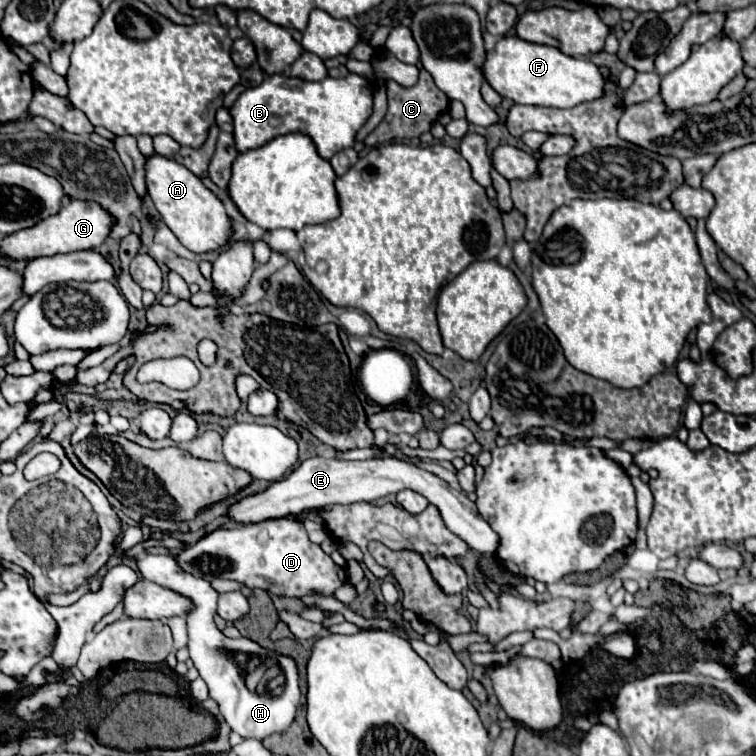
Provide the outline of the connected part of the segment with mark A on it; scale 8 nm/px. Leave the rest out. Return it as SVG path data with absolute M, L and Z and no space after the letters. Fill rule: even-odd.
M153 153L145 157L145 185L161 215L161 221L189 251L209 253L229 241L231 225L223 201L219 201L217 195L211 193L197 175L185 169L185 165Z

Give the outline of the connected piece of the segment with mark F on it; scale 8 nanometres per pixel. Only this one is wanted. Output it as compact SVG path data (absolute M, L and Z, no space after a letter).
M501 37L497 41L495 51L485 59L483 75L501 97L509 97L521 105L567 109L605 95L605 77L595 63L581 57L569 57L557 47L529 43L519 37Z

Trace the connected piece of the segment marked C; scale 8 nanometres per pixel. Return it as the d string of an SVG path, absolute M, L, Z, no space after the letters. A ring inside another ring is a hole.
M421 69L419 73L419 81L413 87L403 87L395 81L387 81L387 97L389 97L389 111L383 117L383 121L377 125L377 129L373 133L369 133L369 137L365 139L367 147L377 147L381 143L387 143L391 139L409 139L409 137L419 137L421 133L429 131L431 123L449 107L449 99L447 95L433 83L433 77L429 75L429 71Z

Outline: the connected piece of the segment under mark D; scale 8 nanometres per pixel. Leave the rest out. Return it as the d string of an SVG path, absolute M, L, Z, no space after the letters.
M269 519L229 531L217 529L195 545L185 547L177 555L177 563L183 571L205 581L229 579L239 581L247 589L259 587L273 595L297 599L305 595L333 597L335 589L341 587L343 571L319 545L309 541L303 523L297 519Z

